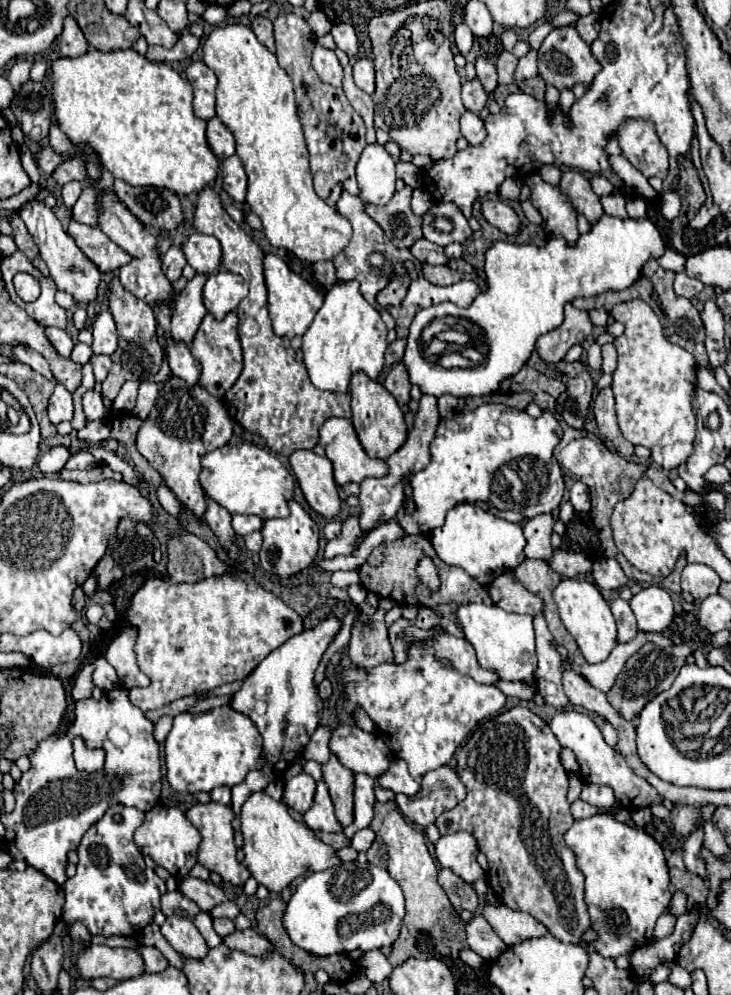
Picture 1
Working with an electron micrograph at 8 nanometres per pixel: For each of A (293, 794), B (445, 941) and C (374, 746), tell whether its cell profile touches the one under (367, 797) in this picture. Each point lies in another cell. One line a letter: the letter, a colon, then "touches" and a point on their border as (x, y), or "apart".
A: apart
B: touches (372, 813)
C: touches (366, 774)

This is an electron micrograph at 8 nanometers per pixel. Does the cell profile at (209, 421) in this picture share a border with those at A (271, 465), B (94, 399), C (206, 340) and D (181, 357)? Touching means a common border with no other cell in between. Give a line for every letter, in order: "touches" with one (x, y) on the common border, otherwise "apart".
A: touches (199, 473)
B: apart
C: touches (209, 392)
D: touches (184, 381)

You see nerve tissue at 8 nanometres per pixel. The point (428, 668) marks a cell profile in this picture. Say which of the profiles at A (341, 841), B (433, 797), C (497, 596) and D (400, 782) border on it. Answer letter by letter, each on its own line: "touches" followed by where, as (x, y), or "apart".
A: apart
B: touches (433, 769)
C: apart
D: touches (407, 767)

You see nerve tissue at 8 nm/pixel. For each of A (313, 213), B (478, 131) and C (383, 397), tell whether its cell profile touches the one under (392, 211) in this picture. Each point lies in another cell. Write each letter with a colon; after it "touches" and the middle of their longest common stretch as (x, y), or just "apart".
A: apart
B: apart
C: apart

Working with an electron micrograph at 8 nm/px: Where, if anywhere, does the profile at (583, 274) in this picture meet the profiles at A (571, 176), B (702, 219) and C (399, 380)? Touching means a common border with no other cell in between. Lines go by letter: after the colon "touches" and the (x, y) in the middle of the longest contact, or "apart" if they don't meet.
A: touches (599, 219)
B: apart
C: touches (407, 372)

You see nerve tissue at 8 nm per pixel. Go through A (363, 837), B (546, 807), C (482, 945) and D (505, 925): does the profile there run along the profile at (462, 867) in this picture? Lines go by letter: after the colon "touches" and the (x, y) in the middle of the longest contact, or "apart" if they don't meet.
A: apart
B: touches (468, 831)
C: apart
D: apart

